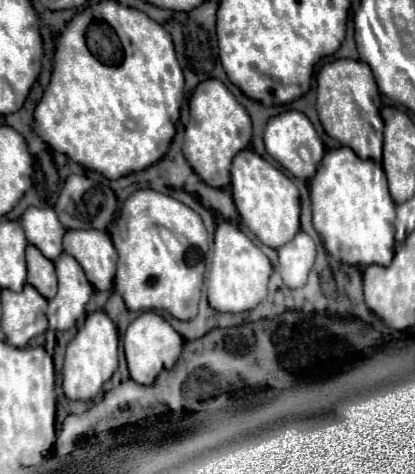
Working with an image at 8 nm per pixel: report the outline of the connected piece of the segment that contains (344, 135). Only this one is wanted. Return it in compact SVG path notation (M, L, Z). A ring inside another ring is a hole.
M337 59L323 65L317 77L317 113L325 133L337 139L341 145L351 147L357 157L380 163L384 122L380 114L374 111L373 101L373 95L378 92L371 68L360 60ZM366 111L369 113L365 115Z

